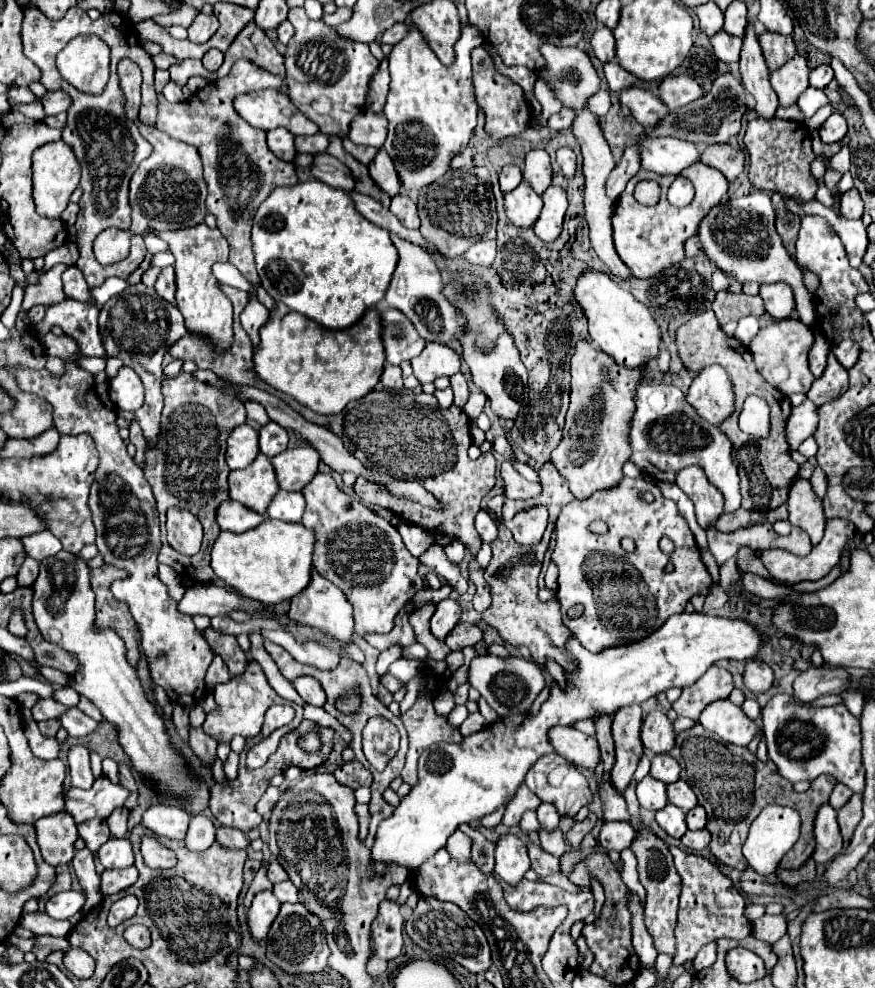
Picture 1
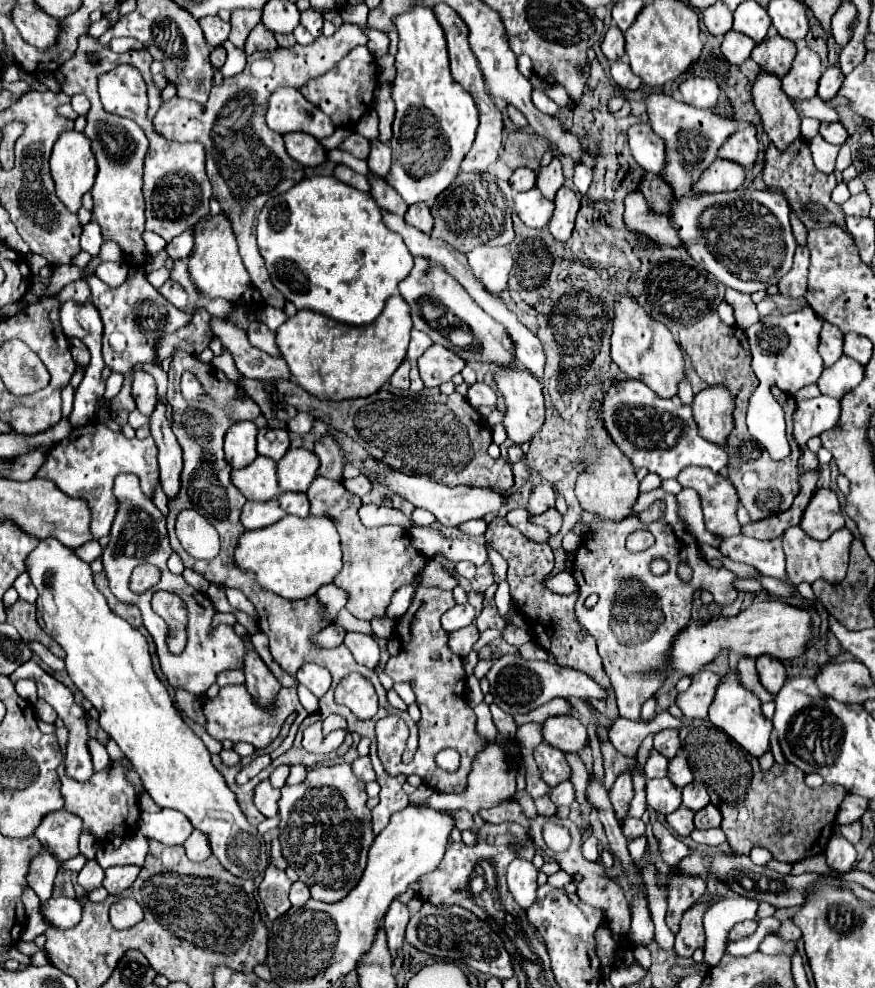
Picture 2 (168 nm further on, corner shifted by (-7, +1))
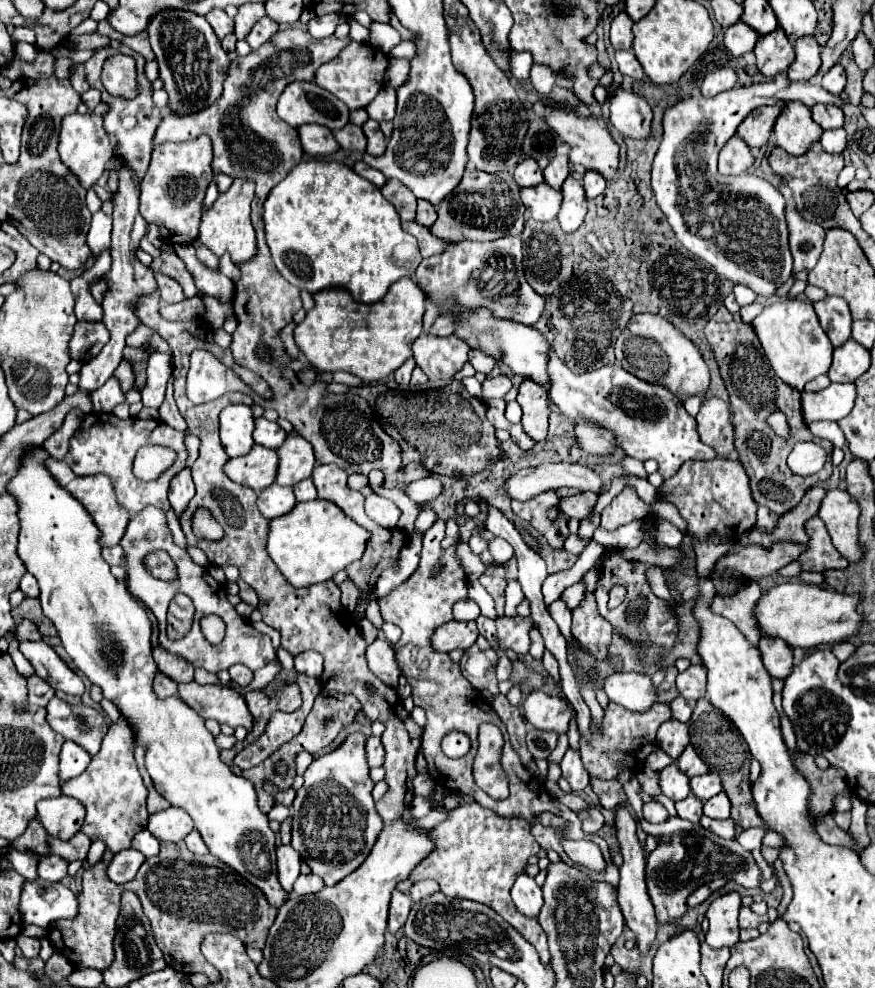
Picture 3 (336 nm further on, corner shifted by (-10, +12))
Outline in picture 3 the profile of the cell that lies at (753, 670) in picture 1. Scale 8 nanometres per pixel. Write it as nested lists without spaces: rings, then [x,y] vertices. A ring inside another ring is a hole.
[[[761,638],[759,650],[767,672],[773,678],[787,678],[793,668],[793,652],[781,638]]]

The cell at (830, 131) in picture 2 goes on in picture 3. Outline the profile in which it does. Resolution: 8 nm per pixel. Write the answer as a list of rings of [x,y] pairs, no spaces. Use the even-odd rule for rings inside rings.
[[[815,104],[811,108],[813,120],[823,128],[841,128],[843,126],[843,110],[837,106],[827,106],[827,104]]]

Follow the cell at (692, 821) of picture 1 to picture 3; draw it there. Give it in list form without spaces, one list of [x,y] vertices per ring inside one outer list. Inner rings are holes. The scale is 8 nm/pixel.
[[[725,792],[705,802],[705,816],[709,818],[729,818],[729,810],[731,810],[731,802]]]

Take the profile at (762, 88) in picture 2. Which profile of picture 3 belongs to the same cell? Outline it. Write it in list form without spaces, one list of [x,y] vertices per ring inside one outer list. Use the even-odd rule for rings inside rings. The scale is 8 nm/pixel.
[[[789,102],[775,122],[777,146],[791,156],[805,154],[815,142],[819,142],[823,128],[813,122],[811,110],[801,102]]]

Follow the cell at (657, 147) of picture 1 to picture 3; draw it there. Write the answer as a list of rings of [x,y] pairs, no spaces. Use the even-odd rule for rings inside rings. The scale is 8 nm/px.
[[[615,88],[609,98],[611,124],[627,138],[649,138],[651,134],[651,106],[645,98],[637,96],[631,90]]]

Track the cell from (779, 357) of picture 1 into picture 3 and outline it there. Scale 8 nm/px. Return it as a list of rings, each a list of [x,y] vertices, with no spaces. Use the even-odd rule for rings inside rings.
[[[777,300],[775,304],[767,306],[755,320],[753,328],[763,344],[763,350],[775,370],[775,374],[789,386],[803,390],[805,382],[827,374],[831,366],[831,352],[833,346],[823,332],[817,314],[811,302],[801,300]]]

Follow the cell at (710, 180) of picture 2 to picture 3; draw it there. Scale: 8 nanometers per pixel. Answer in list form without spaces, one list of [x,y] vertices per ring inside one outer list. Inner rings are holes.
[[[733,136],[719,154],[719,172],[721,174],[741,174],[753,164],[753,154],[749,146],[739,138]]]

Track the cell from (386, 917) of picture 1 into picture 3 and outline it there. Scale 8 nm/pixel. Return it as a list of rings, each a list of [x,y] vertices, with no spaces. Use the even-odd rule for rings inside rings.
[[[393,890],[391,902],[389,902],[389,932],[397,932],[407,922],[411,910],[411,898],[409,894],[403,894],[399,890]]]

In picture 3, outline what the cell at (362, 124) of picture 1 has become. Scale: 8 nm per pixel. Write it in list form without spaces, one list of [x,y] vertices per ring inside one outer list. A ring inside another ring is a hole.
[[[385,86],[385,88],[375,96],[375,100],[367,106],[367,112],[369,112],[369,118],[371,118],[371,120],[377,120],[377,122],[393,120],[393,116],[395,116],[395,106],[397,106],[397,92],[395,92],[395,88]]]

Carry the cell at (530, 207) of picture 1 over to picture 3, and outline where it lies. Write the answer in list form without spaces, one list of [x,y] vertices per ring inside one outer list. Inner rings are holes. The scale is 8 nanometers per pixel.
[[[545,182],[533,188],[521,190],[521,202],[529,210],[529,214],[539,222],[551,222],[557,218],[561,208],[561,192],[553,190]]]

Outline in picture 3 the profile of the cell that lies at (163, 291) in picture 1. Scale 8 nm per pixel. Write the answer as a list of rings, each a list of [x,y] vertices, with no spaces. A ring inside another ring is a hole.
[[[155,274],[155,280],[157,280],[157,286],[159,286],[159,294],[161,294],[161,300],[167,302],[167,304],[177,304],[181,300],[185,300],[185,294],[181,290],[181,286],[169,278],[169,276],[163,276],[163,274]]]

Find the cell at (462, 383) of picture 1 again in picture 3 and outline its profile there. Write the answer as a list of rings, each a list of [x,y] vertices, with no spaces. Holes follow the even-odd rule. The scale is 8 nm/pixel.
[[[475,348],[469,352],[469,362],[477,372],[491,372],[493,366],[497,364],[497,360],[491,354],[485,354],[481,348]]]

